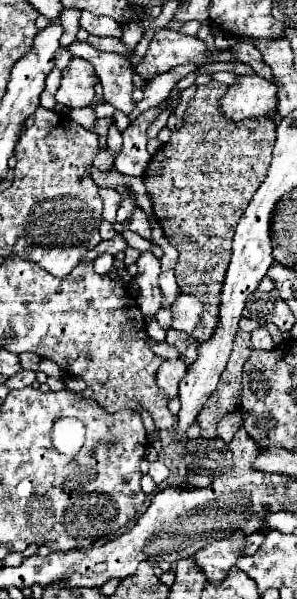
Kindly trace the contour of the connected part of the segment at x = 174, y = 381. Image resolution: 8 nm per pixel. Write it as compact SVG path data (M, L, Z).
M166 359L158 373L156 373L156 383L158 387L172 399L178 395L178 385L186 377L186 365L180 359Z

